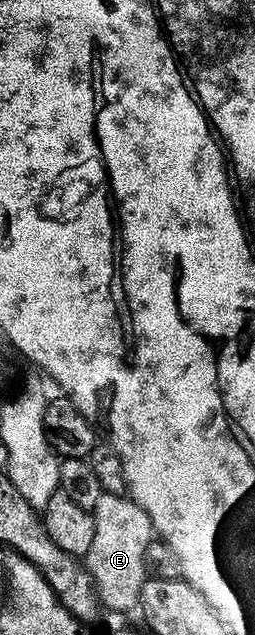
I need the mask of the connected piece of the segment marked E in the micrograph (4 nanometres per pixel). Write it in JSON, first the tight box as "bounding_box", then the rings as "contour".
{"bounding_box":[84,494,152,612],"contour":[[[104,494],[100,502],[96,502],[92,511],[96,522],[96,534],[92,538],[92,546],[84,558],[84,564],[94,580],[94,589],[98,591],[101,607],[111,608],[114,612],[135,611],[138,608],[142,584],[148,579],[144,566],[144,550],[152,539],[148,514],[144,514],[144,510],[140,510],[140,506],[131,500],[129,495],[117,496],[116,494]]]}

